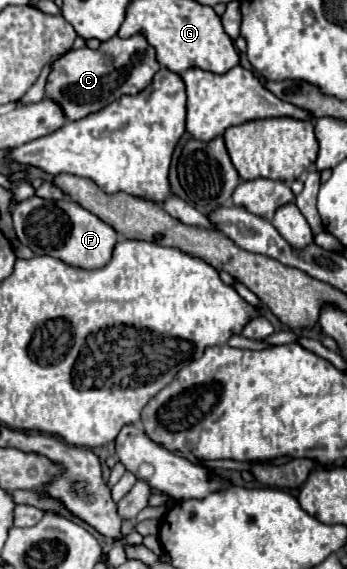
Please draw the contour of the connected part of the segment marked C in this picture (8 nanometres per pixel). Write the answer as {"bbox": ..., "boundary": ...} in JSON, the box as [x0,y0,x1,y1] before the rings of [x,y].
{"bbox":[44,33,160,121],"boundary":[[[138,33],[128,39],[114,35],[108,41],[102,41],[98,49],[82,47],[62,53],[52,63],[44,87],[44,99],[58,103],[68,121],[78,121],[94,111],[102,111],[102,107],[122,95],[136,95],[158,71],[160,63],[156,61],[154,47],[146,43],[146,35]]]}

